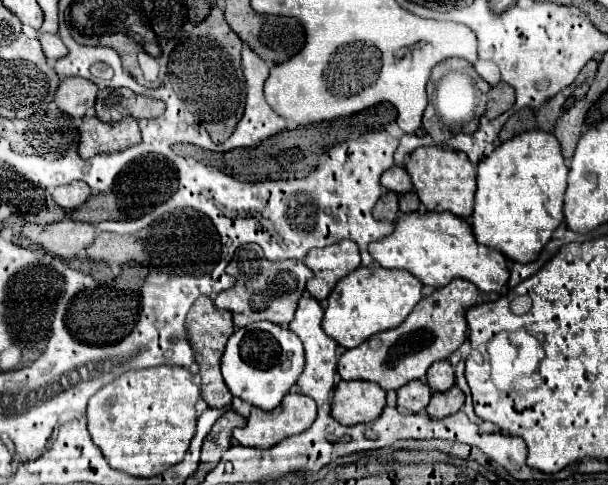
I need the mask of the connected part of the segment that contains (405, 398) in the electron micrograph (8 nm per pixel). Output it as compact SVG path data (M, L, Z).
M412 380L398 390L398 408L404 408L414 414L422 412L428 406L430 396L432 396L432 392L430 392L428 384L424 384L420 380Z

